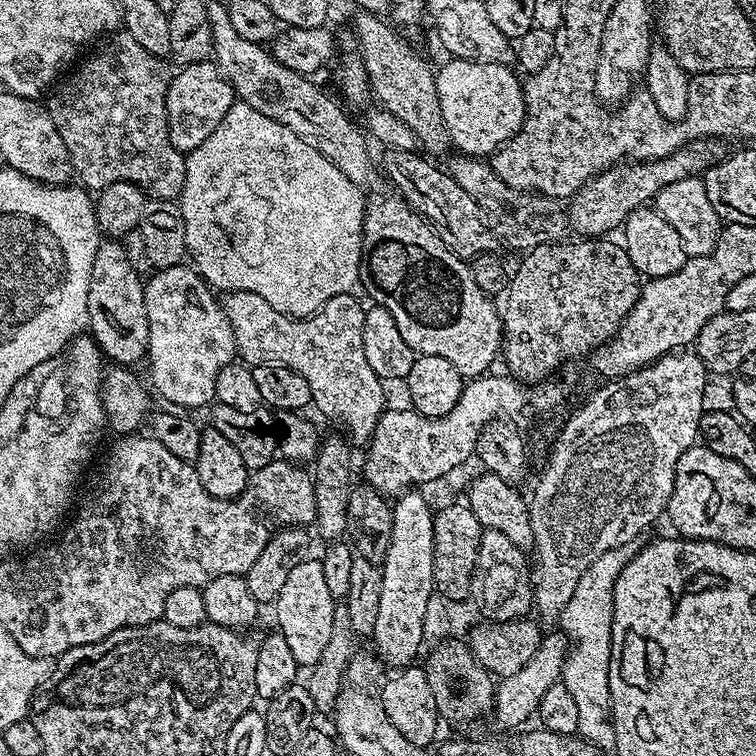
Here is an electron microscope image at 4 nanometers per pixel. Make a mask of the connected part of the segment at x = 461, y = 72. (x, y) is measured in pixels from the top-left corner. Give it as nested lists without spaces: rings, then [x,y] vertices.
[[[455,58],[445,59],[445,64],[438,68],[436,72],[436,89],[438,90],[438,102],[442,105],[442,118],[446,118],[446,130],[450,130],[450,138],[452,139],[452,148],[457,153],[473,158],[488,158],[493,152],[496,152],[508,141],[511,136],[516,136],[518,130],[524,121],[524,86],[521,77],[517,75],[509,65],[491,64],[490,62],[474,62],[473,60],[457,60]]]

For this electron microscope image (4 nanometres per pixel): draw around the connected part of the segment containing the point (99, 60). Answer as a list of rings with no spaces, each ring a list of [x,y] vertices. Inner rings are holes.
[[[123,30],[109,35],[100,46],[101,48],[46,100],[50,118],[70,154],[75,179],[88,190],[99,190],[114,182],[130,182],[141,188],[145,197],[179,201],[186,182],[186,156],[174,148],[167,129],[164,103],[170,72],[164,69],[165,61],[150,54],[150,50],[143,46],[138,46],[132,35]]]

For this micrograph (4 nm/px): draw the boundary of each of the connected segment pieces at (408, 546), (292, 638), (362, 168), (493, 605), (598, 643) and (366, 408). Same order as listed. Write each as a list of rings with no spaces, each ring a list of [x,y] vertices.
[[[409,490],[392,504],[394,530],[390,534],[390,550],[386,550],[380,569],[382,599],[378,601],[378,619],[370,637],[371,643],[376,643],[375,655],[385,665],[393,664],[391,667],[396,670],[411,665],[420,647],[425,647],[426,602],[434,594],[434,508],[420,492],[423,491]]]
[[[306,558],[290,570],[290,575],[286,578],[285,585],[279,590],[272,607],[276,614],[278,634],[288,643],[299,667],[311,668],[322,656],[323,650],[326,650],[333,630],[336,606],[337,601],[327,589],[326,578],[323,577],[322,564],[319,559]]]
[[[209,3],[208,18],[212,27],[214,63],[235,95],[243,103],[254,106],[258,114],[266,114],[266,118],[274,118],[274,122],[282,122],[282,126],[294,130],[306,146],[314,146],[318,154],[330,158],[330,162],[334,162],[334,166],[338,166],[354,186],[368,190],[376,180],[376,168],[372,165],[369,141],[361,125],[357,121],[356,125],[339,104],[315,84],[315,79],[286,70],[286,66],[279,64],[267,47],[246,42],[246,38],[234,30],[234,22],[230,22],[230,14],[223,3]]]
[[[485,529],[478,546],[470,596],[487,621],[502,622],[525,617],[533,607],[532,582],[527,555],[502,532]]]
[[[635,543],[606,550],[594,566],[578,578],[574,594],[559,617],[558,624],[571,647],[564,659],[562,682],[578,702],[578,733],[588,743],[596,745],[601,753],[616,751],[616,735],[612,729],[612,695],[610,694],[610,658],[612,657],[612,591],[618,574],[638,551]]]
[[[230,292],[223,297],[222,307],[226,318],[230,322],[230,330],[234,330],[234,342],[236,343],[236,355],[248,366],[286,366],[294,370],[294,374],[302,374],[306,378],[306,386],[310,386],[312,404],[324,416],[333,416],[341,424],[343,435],[353,445],[364,446],[372,439],[374,430],[378,426],[378,418],[386,411],[384,404],[385,381],[381,380],[374,370],[370,370],[370,362],[366,362],[366,349],[362,347],[362,326],[364,325],[365,305],[356,301],[355,295],[339,295],[338,298],[330,298],[320,307],[315,316],[293,318],[283,316],[266,298],[249,292]]]

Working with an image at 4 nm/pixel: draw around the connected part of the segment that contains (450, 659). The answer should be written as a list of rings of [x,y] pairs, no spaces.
[[[445,638],[435,645],[436,648],[422,664],[426,682],[434,693],[434,706],[441,721],[452,724],[472,724],[479,716],[489,715],[493,711],[497,681],[491,672],[482,667],[478,658],[471,652],[469,645],[462,639]]]

